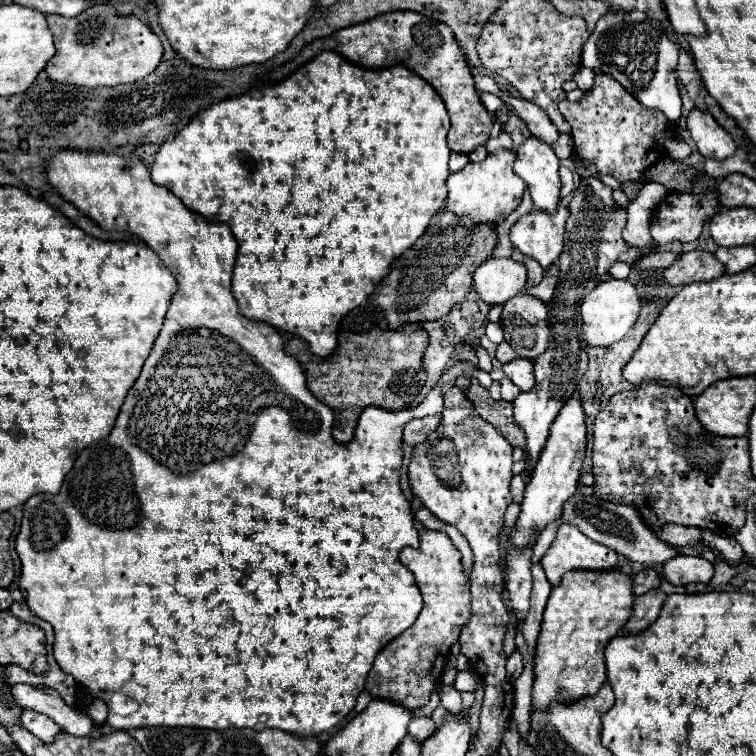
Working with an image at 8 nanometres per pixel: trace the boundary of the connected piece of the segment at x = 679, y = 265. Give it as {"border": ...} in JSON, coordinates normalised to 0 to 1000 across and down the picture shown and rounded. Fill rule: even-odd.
{"border":[[[939,332],[905,335],[889,353],[878,358],[886,377],[910,377],[918,372],[942,372],[960,361],[960,353]]]}

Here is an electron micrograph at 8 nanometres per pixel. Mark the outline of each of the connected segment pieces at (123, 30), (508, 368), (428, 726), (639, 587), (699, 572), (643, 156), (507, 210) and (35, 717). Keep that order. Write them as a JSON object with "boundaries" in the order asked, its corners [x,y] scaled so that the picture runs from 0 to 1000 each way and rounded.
{"boundaries":[[[[132,4],[116,9],[98,25],[63,20],[63,33],[71,46],[74,73],[63,81],[61,97],[69,107],[95,110],[106,115],[151,115],[177,110],[196,102],[214,81],[214,57],[180,20],[156,22],[153,9]]],[[[683,475],[683,478],[669,480],[667,493],[669,499],[677,501],[680,509],[688,512],[688,517],[704,517],[704,512],[709,509],[704,480],[698,475]]],[[[571,948],[545,951],[545,954],[542,954],[540,967],[542,967],[553,980],[558,980],[558,978],[566,978],[566,975],[577,967],[577,956],[574,956],[574,951],[571,951]]],[[[852,753],[852,755],[841,758],[841,763],[836,769],[839,787],[852,787],[852,784],[870,779],[870,776],[873,776],[873,763],[868,761],[865,753]]],[[[894,734],[878,745],[878,763],[889,774],[937,771],[944,763],[944,747],[931,737]]],[[[788,99],[786,115],[775,120],[765,136],[746,131],[738,142],[757,168],[762,205],[783,213],[794,229],[810,231],[820,242],[841,237],[854,239],[852,226],[857,226],[862,216],[878,208],[876,187],[894,179],[894,168],[884,157],[878,157],[873,147],[847,142],[847,136],[841,136],[841,128],[820,115],[820,110],[815,110],[815,104],[810,104],[807,99]]],[[[659,197],[651,205],[646,205],[635,216],[619,216],[611,226],[598,229],[590,239],[593,245],[593,261],[590,261],[590,276],[603,282],[606,287],[622,284],[632,295],[648,292],[653,295],[661,284],[675,284],[690,266],[696,242],[677,226],[677,216],[683,210],[683,202],[677,197]]],[[[40,938],[29,940],[29,959],[34,967],[48,972],[56,983],[71,983],[74,972],[82,970],[82,964],[66,948],[48,943],[48,940],[40,940]]]]}

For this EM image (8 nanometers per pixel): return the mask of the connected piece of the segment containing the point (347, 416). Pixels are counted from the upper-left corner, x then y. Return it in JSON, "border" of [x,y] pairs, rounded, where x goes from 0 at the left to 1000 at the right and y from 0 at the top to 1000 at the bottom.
{"border":[[[492,401],[460,414],[452,425],[452,433],[447,462],[431,475],[410,470],[407,454],[394,446],[378,454],[378,467],[392,472],[402,485],[407,496],[407,512],[413,515],[415,525],[442,544],[442,581],[447,586],[460,586],[468,575],[471,557],[484,538],[497,536],[503,541],[529,544],[553,525],[563,507],[558,472],[566,459],[566,440],[558,433],[548,433],[542,454],[534,464],[516,462],[516,446],[521,438],[511,433],[508,414],[500,411],[500,406],[492,406]]]}

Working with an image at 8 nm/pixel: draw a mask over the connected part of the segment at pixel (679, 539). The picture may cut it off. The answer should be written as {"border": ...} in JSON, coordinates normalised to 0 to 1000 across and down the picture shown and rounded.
{"border":[[[878,694],[878,700],[873,700],[873,713],[886,718],[886,721],[931,721],[937,724],[931,716],[929,716],[929,702],[921,700],[921,697],[902,697],[902,694]]]}

